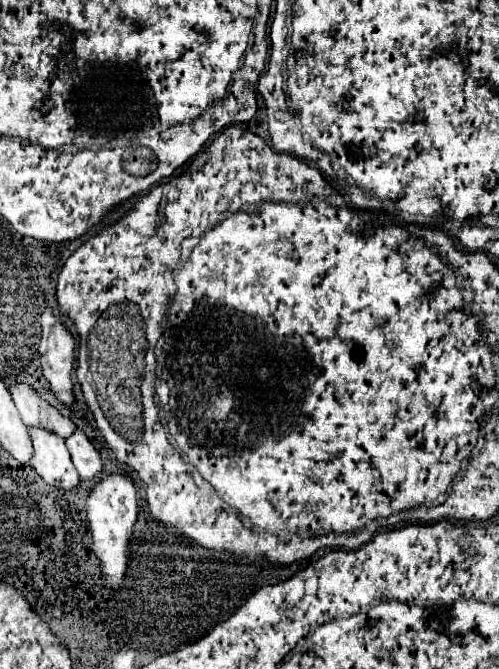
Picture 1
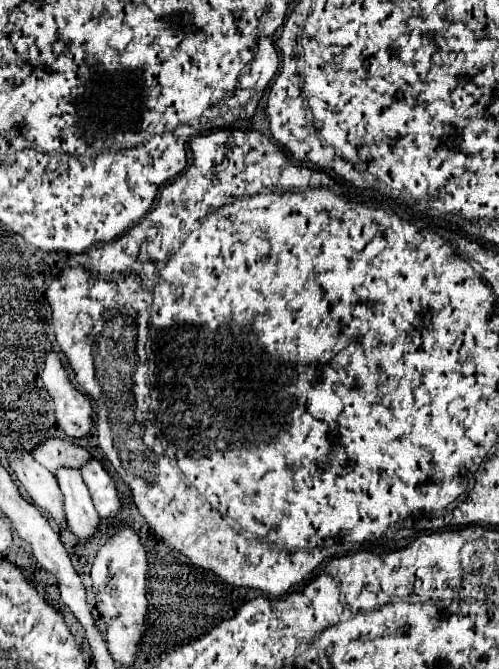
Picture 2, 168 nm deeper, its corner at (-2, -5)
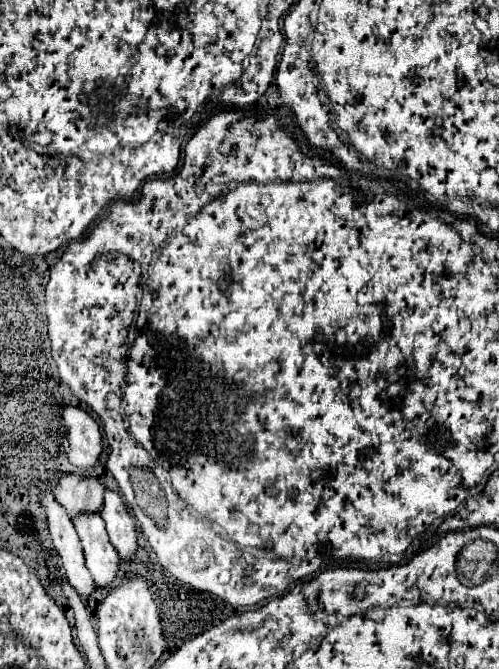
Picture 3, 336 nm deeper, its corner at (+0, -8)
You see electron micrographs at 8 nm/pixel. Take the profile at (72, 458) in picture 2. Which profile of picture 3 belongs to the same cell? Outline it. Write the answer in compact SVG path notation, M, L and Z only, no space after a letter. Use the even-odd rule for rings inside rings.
M58 472L56 482L52 482L56 500L72 516L76 512L98 512L102 506L104 486L90 476L80 476L74 472Z

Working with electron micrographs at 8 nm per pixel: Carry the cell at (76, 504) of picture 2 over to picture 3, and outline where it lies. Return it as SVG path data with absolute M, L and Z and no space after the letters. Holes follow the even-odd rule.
M98 512L74 514L72 524L80 536L86 568L90 570L96 586L112 586L118 570L118 552L108 540L104 520Z

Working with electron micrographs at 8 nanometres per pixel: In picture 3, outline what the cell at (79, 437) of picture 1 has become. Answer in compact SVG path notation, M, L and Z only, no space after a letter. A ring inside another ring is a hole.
M106 488L104 490L104 504L100 510L102 520L106 522L106 530L110 536L112 546L120 554L122 560L134 560L136 554L136 522L128 514L122 498L118 492Z

